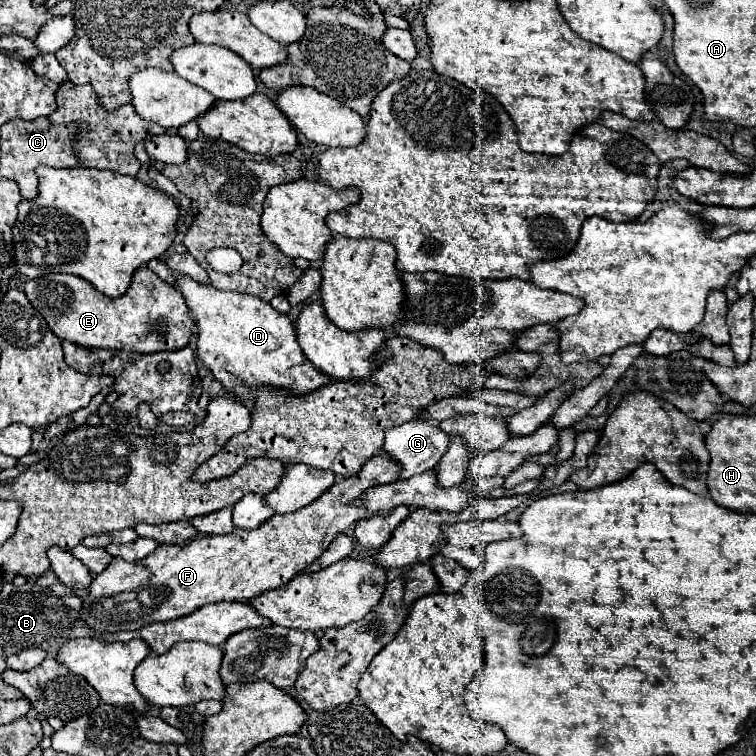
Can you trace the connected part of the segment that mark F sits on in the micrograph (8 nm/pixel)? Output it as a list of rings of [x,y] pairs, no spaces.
[[[380,451],[362,465],[358,475],[334,483],[322,497],[318,497],[318,501],[306,505],[306,509],[298,509],[298,513],[272,515],[270,521],[266,521],[266,525],[260,525],[258,529],[234,529],[228,535],[214,535],[214,537],[198,535],[186,541],[186,545],[158,545],[154,553],[150,553],[138,563],[128,563],[122,561],[120,557],[114,557],[112,563],[94,577],[90,593],[84,599],[82,619],[96,631],[132,631],[150,623],[184,617],[206,603],[252,599],[268,589],[282,587],[296,573],[304,571],[314,559],[318,559],[338,533],[342,533],[352,523],[366,517],[366,513],[362,513],[362,509],[354,505],[354,501],[362,497],[366,489],[386,485],[396,479],[398,479],[398,463],[390,461],[390,457],[386,457],[386,453]]]

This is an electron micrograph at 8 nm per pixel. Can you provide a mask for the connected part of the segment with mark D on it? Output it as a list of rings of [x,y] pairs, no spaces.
[[[178,277],[176,287],[182,291],[186,305],[198,329],[198,357],[212,375],[226,387],[276,385],[296,395],[318,389],[332,379],[312,367],[296,343],[292,321],[278,313],[270,303],[254,295],[220,291],[212,285],[198,285],[190,277]]]

